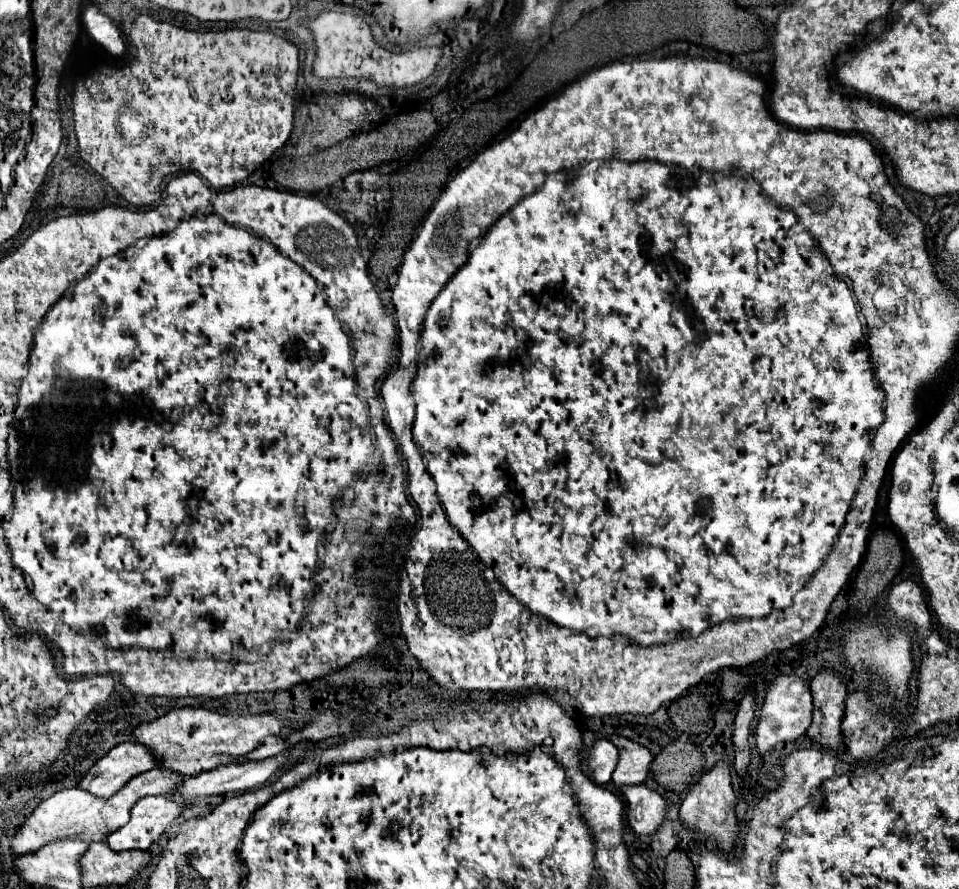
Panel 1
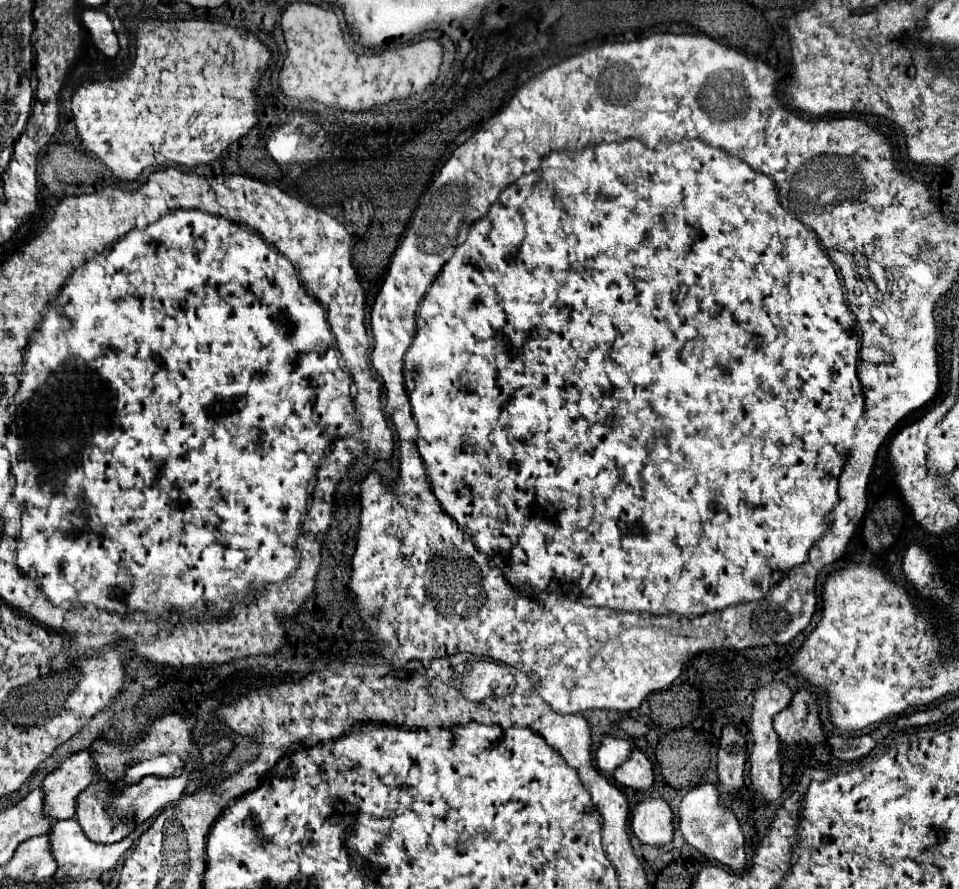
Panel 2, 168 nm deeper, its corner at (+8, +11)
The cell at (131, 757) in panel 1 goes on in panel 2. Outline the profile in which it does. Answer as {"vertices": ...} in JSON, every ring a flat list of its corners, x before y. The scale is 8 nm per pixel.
{"vertices":[[80,751,44,777,44,815,48,815,48,819,58,821,74,817,78,793,96,779,96,771,92,767,92,755,88,751]]}

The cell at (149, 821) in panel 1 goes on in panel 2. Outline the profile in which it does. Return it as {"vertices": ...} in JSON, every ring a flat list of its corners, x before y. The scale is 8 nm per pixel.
{"vertices":[[88,785,76,799,76,821,94,843,116,843,134,831,132,821,108,817,106,785]]}

